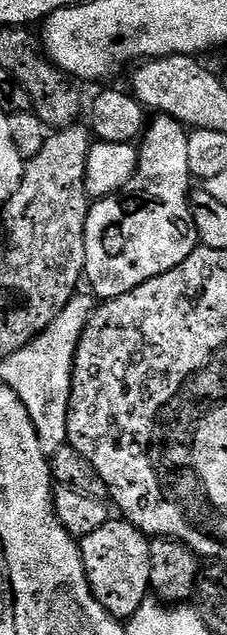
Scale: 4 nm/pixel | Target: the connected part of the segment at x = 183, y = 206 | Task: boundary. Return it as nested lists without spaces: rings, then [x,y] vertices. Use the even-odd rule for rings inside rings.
[[[162,114],[150,118],[139,143],[135,177],[127,181],[127,185],[119,194],[96,200],[90,206],[89,216],[85,222],[87,257],[84,278],[93,286],[92,294],[98,300],[114,299],[123,293],[131,293],[131,289],[187,261],[187,257],[191,257],[193,250],[199,246],[197,226],[189,208],[191,176],[187,165],[188,140],[189,131],[178,119]]]

